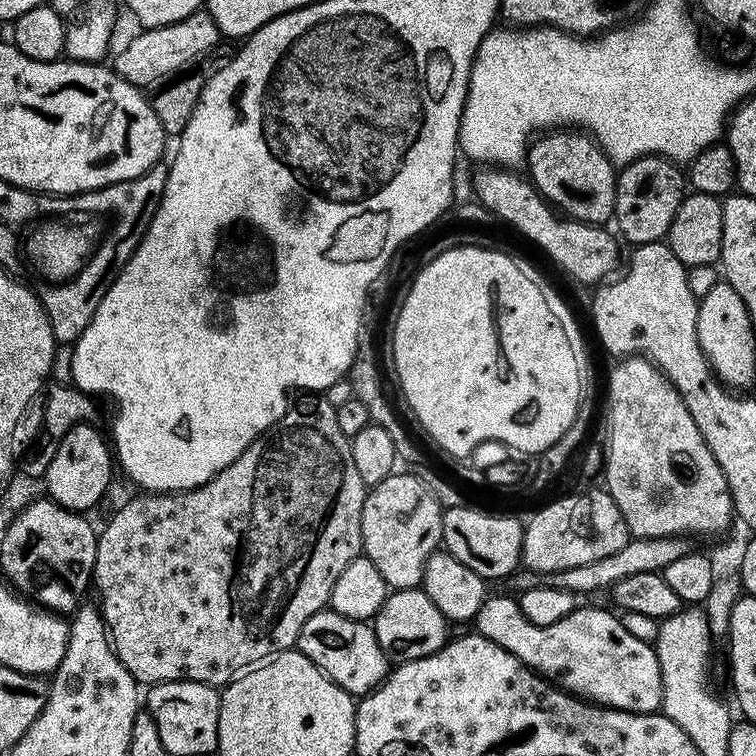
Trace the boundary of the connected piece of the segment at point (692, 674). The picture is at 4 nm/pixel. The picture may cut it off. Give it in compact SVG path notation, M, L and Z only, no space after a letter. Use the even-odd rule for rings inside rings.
M691 605L685 607L685 611L675 613L664 623L664 630L656 634L656 640L653 639L653 651L656 653L660 672L661 687L661 711L663 715L670 718L675 724L683 730L687 736L699 738L699 736L714 736L717 732L727 734L733 726L734 718L730 716L729 710L718 702L710 693L704 690L702 682L702 669L705 668L709 652L714 640L714 634L709 630L709 618L705 605Z

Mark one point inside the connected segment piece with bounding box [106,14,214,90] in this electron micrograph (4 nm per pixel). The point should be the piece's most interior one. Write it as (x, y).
(156, 53)

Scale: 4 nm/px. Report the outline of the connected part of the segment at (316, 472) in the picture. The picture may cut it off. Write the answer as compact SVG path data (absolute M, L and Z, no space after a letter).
M320 400L313 408L304 408L301 412L289 410L277 420L273 428L268 429L262 436L257 436L248 449L241 454L234 463L226 466L221 472L210 482L206 482L200 488L192 488L189 492L173 492L171 494L136 494L133 500L128 500L112 517L108 520L108 525L103 529L99 529L96 538L96 561L94 562L94 570L92 571L92 584L94 592L100 595L98 607L100 616L104 620L104 626L108 629L109 637L112 641L112 649L116 652L116 657L122 662L122 666L126 666L126 670L130 670L130 674L140 686L155 686L157 684L165 684L166 682L174 682L175 680L193 680L199 684L211 684L213 686L227 686L241 675L245 670L251 669L253 666L259 665L261 662L267 661L276 655L277 652L287 652L297 647L300 639L300 631L302 626L306 626L306 622L314 614L325 611L326 605L332 599L332 591L334 590L334 582L338 582L338 574L342 574L342 570L346 570L352 565L352 561L361 555L364 539L362 538L362 506L366 495L366 485L362 474L358 474L358 466L354 466L354 454L352 453L352 441L346 434L342 432L338 426L338 418L336 417L337 405L332 405L328 400Z

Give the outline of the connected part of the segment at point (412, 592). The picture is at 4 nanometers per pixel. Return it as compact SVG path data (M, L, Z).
M419 587L401 588L393 591L374 617L374 631L380 648L389 657L405 660L420 660L438 652L450 639L450 621L434 606L434 602Z

